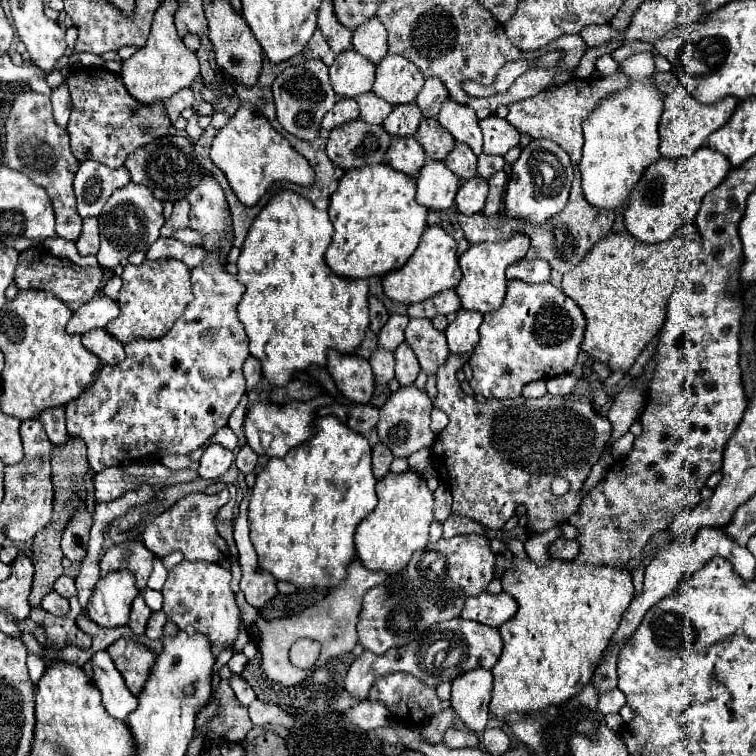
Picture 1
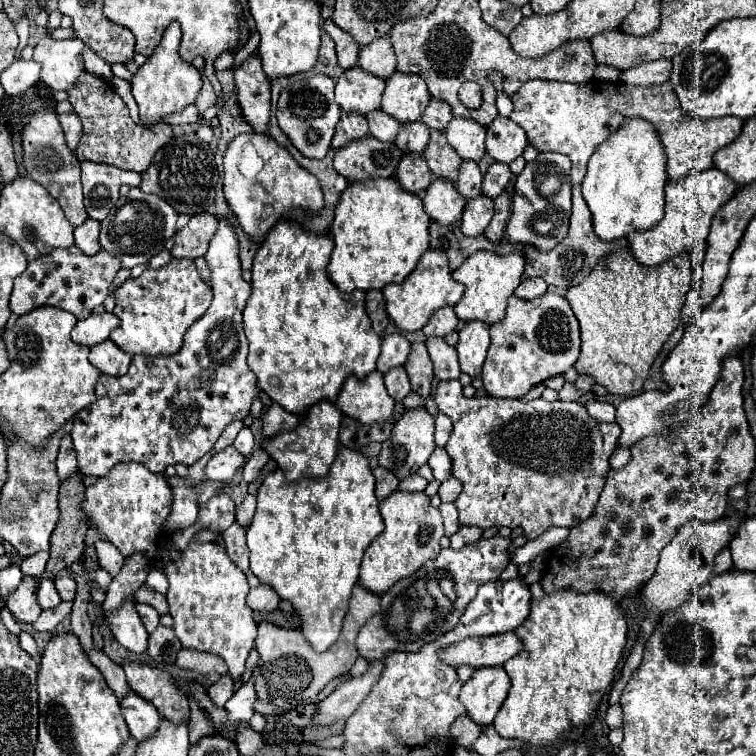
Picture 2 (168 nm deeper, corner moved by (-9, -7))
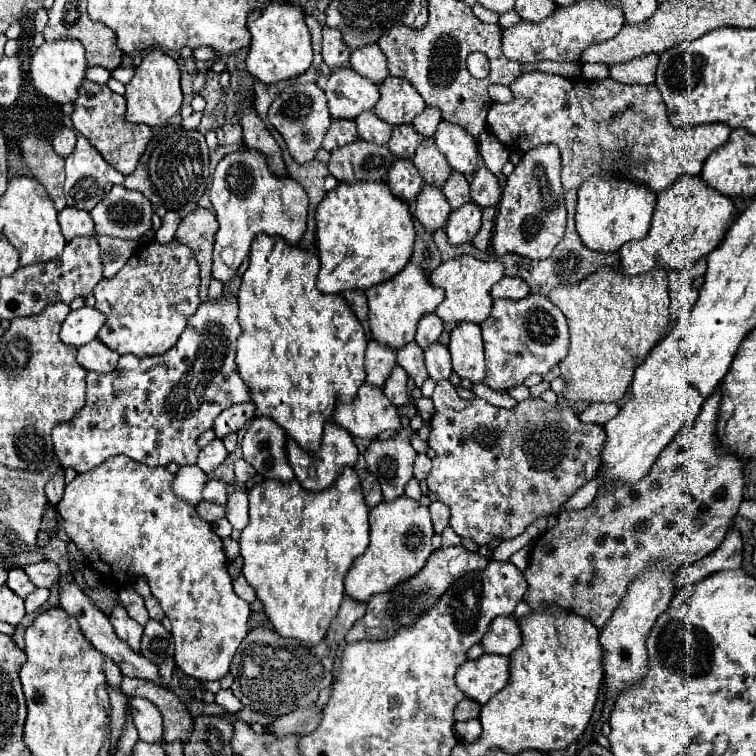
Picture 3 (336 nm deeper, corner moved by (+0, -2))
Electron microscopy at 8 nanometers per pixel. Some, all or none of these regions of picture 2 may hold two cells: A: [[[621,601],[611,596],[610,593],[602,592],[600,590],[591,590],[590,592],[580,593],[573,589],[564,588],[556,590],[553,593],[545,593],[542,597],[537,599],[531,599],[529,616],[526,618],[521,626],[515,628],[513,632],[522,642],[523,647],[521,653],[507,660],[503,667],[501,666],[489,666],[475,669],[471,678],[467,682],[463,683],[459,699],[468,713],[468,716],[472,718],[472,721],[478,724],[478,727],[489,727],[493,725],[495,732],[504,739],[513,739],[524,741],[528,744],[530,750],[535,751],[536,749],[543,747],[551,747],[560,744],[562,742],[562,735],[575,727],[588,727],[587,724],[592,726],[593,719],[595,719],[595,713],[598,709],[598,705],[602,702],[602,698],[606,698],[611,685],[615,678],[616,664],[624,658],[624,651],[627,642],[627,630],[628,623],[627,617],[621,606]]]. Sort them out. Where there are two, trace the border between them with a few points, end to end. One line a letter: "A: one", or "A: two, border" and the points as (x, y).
A: two, border (503, 666), (503, 670), (508, 676), (509, 685), (507, 694), (495, 714), (493, 724)

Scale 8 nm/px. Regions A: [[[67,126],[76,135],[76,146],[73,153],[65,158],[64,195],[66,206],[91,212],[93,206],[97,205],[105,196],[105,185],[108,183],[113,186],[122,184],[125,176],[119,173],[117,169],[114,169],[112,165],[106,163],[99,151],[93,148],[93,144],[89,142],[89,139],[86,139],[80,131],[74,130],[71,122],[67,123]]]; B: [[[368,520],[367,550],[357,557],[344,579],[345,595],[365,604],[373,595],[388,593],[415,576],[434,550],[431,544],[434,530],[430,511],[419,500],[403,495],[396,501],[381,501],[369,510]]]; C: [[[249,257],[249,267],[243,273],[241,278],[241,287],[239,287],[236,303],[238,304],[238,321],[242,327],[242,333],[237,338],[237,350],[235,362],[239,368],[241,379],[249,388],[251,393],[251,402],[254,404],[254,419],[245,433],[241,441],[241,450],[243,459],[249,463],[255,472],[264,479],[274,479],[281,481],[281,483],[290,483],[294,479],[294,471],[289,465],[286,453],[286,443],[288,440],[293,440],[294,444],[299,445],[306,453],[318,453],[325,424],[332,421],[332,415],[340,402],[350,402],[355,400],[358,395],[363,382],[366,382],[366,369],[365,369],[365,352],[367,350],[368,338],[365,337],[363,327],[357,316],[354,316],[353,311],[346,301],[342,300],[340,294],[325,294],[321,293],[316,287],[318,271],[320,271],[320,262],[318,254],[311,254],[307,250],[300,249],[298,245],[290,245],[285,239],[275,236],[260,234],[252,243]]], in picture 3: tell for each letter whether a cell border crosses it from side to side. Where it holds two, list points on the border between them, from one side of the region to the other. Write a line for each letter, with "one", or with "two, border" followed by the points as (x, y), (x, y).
A: one
B: one
C: two, border (254, 418), (257, 416), (267, 416), (276, 423), (288, 439)

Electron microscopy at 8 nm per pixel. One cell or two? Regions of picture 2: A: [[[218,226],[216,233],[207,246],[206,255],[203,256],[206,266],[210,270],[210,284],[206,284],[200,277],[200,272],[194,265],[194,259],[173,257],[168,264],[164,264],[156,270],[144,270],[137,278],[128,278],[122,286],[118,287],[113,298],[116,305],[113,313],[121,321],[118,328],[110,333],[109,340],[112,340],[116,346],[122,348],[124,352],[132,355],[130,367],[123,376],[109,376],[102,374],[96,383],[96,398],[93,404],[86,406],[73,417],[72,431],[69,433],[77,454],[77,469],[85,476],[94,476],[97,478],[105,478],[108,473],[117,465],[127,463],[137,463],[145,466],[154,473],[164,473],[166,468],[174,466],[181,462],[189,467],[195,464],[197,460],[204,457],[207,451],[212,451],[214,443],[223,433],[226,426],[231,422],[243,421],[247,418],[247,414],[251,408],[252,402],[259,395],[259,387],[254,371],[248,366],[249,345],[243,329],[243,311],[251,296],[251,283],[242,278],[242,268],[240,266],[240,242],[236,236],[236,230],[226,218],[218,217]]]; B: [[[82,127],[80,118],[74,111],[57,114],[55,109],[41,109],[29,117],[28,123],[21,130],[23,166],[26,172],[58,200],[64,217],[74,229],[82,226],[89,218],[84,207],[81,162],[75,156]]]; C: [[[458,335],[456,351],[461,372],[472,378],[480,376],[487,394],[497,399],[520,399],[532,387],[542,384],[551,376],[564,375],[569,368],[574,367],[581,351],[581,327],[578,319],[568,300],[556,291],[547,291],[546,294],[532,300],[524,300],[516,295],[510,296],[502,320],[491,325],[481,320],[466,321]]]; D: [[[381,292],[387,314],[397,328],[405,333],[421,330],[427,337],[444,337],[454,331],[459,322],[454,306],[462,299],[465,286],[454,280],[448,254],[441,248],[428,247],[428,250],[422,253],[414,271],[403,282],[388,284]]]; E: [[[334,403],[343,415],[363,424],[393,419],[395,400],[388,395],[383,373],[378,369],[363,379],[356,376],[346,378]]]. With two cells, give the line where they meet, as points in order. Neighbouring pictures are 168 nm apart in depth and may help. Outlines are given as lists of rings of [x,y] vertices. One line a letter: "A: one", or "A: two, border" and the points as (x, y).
A: two, border (209, 284), (212, 293), (210, 303), (183, 334), (177, 351), (170, 355), (132, 355)
B: two, border (59, 114), (58, 120), (64, 141), (74, 151)
C: two, border (489, 325), (490, 343), (480, 375)
D: two, border (453, 306), (451, 304), (442, 305), (425, 322), (421, 329)
E: one

